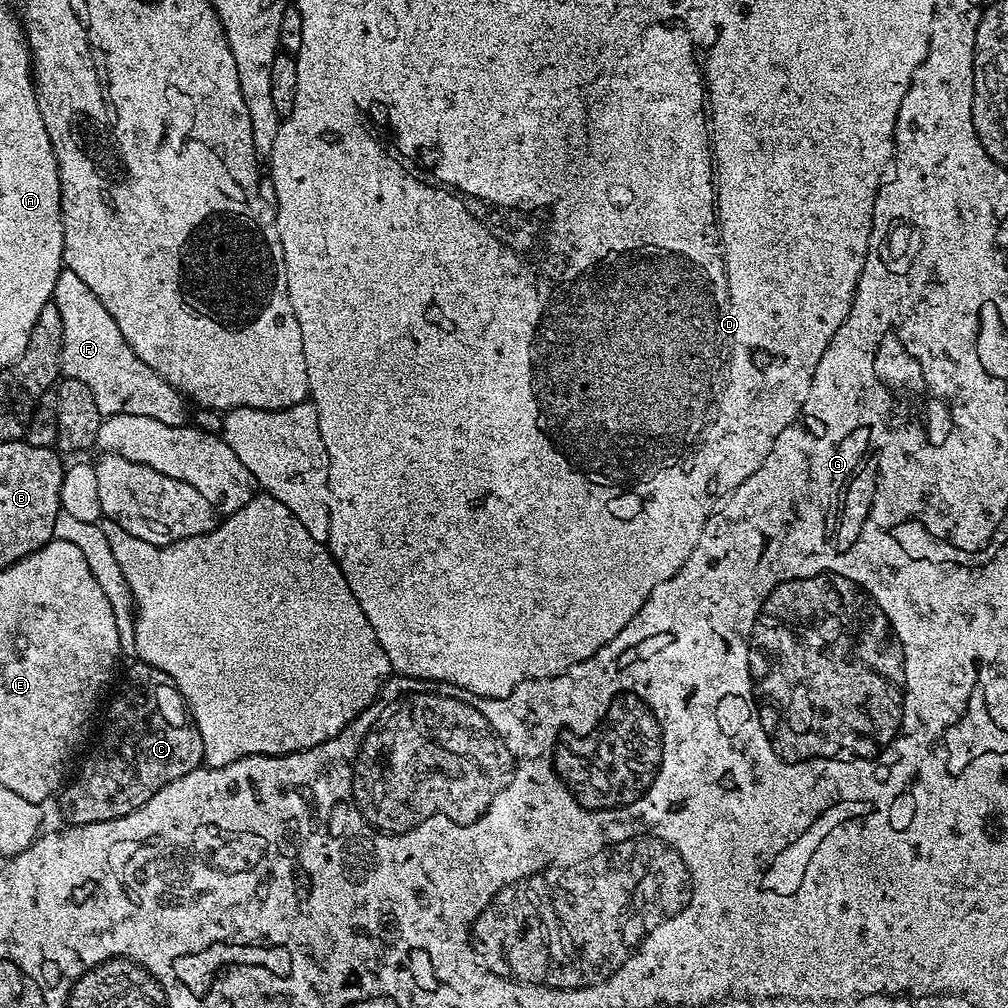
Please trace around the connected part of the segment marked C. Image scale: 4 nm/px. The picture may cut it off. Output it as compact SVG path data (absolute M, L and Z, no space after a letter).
M133 662L128 668L128 681L124 689L112 700L112 709L108 712L108 725L96 744L96 752L88 756L88 765L80 772L80 777L71 784L65 783L58 793L60 808L72 824L93 824L106 822L114 818L129 816L138 810L162 786L190 774L204 764L202 734L193 724L184 695L169 681L165 672L157 672L146 663Z

